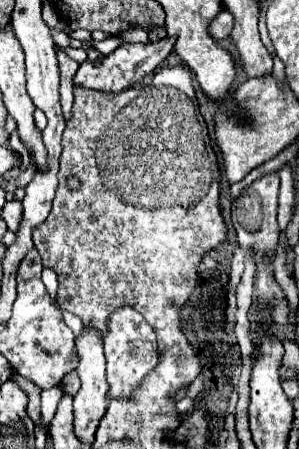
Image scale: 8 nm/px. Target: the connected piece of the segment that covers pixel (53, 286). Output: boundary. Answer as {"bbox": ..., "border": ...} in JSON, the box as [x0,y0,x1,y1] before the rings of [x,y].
{"bbox":[41,268,59,307],"border":[[[43,268],[41,279],[51,297],[52,304],[58,307],[56,303],[57,289],[59,286],[57,274],[50,268]]]}

